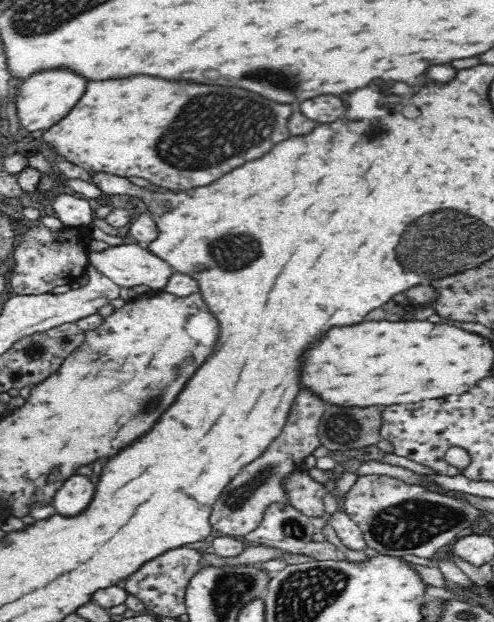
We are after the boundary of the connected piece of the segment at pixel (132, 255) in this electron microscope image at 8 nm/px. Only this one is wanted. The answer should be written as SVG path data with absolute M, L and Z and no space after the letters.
M138 242L109 246L100 252L88 251L87 257L94 268L102 272L102 275L106 275L110 280L113 280L119 287L134 287L144 284L144 286L149 286L152 291L163 290L174 274L174 270L165 260L154 256L144 245Z

